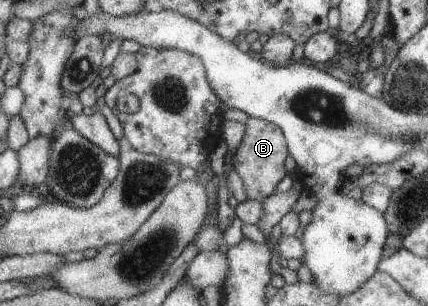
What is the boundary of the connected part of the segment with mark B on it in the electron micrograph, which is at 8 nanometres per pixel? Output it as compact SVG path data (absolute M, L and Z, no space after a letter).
M248 117L245 122L244 137L234 155L234 171L238 174L246 199L262 201L276 192L276 183L284 177L284 159L288 155L284 134L269 121Z

